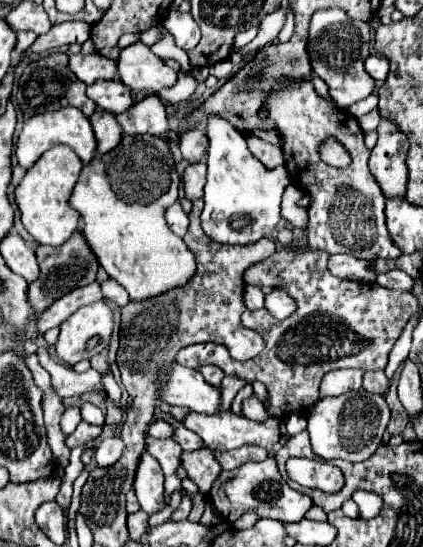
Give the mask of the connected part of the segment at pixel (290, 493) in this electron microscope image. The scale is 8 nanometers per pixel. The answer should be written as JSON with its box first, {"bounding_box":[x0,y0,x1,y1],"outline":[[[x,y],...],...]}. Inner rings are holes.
{"bounding_box":[207,456,311,522],"outline":[[[267,456],[263,462],[247,462],[231,472],[221,472],[217,476],[219,486],[215,486],[207,498],[211,496],[211,502],[219,516],[227,522],[235,522],[245,512],[255,512],[259,518],[273,518],[279,522],[297,522],[305,516],[305,512],[311,508],[311,498],[289,488],[287,482],[281,480],[281,474],[277,470],[275,458]]]}

